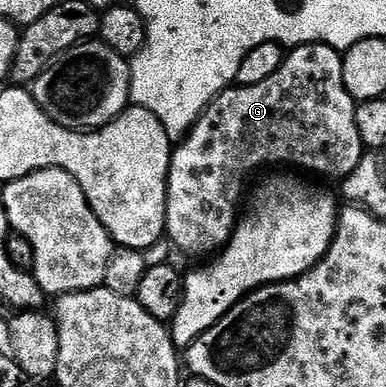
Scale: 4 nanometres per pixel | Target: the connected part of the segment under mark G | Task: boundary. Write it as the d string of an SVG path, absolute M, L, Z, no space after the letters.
M319 43L297 45L285 56L282 67L278 67L278 71L274 71L274 75L270 75L270 79L266 79L263 83L254 83L254 87L246 87L245 85L229 87L210 102L196 124L193 125L192 130L188 132L187 137L173 148L172 162L168 168L169 199L166 203L166 219L168 220L166 237L179 252L181 249L182 252L189 253L192 257L205 256L204 258L207 258L209 255L219 253L231 241L232 230L236 228L238 220L238 210L241 208L240 196L244 193L244 184L247 183L248 176L258 172L263 165L293 165L296 169L305 169L306 172L317 173L320 177L337 177L337 179L348 177L350 171L354 171L354 167L358 167L358 163L363 159L366 150L358 135L358 123L354 123L358 102L350 95L350 91L346 91L346 83L342 79L343 66L344 58L339 49L331 49L328 45Z

